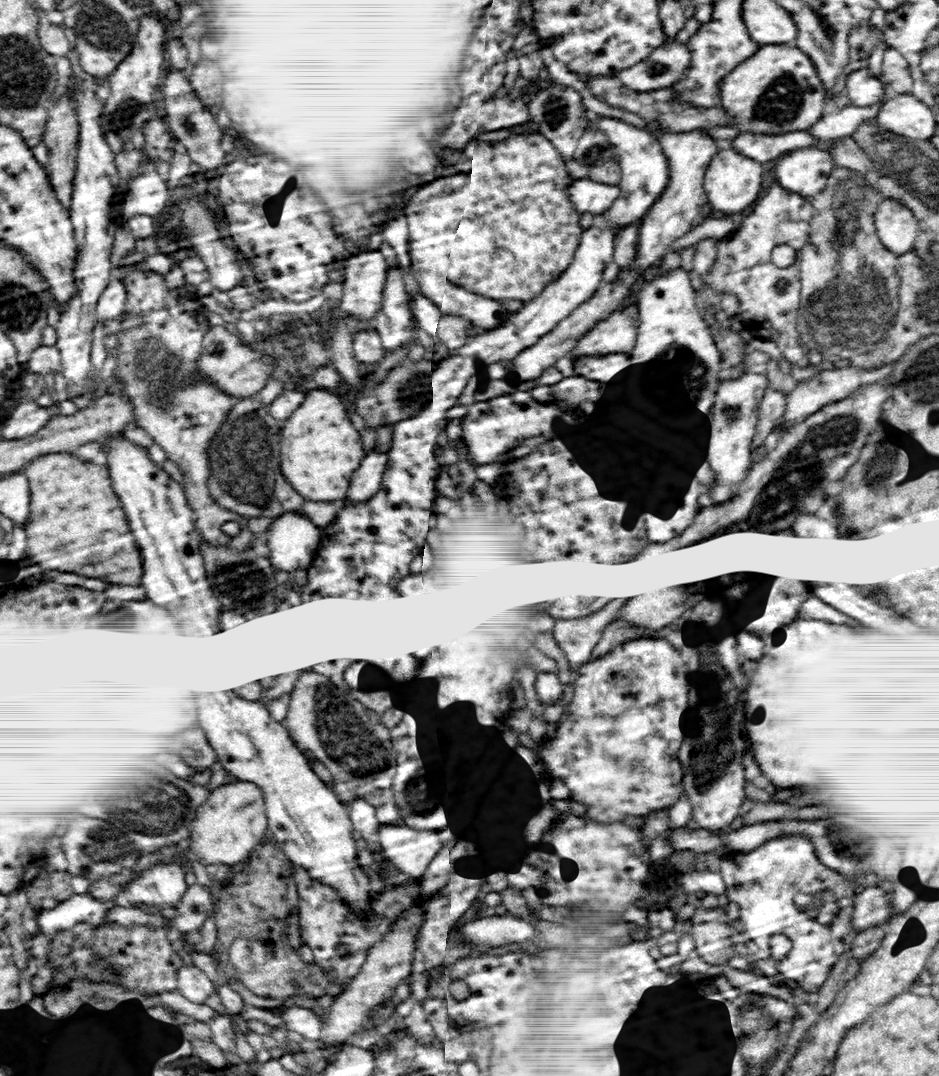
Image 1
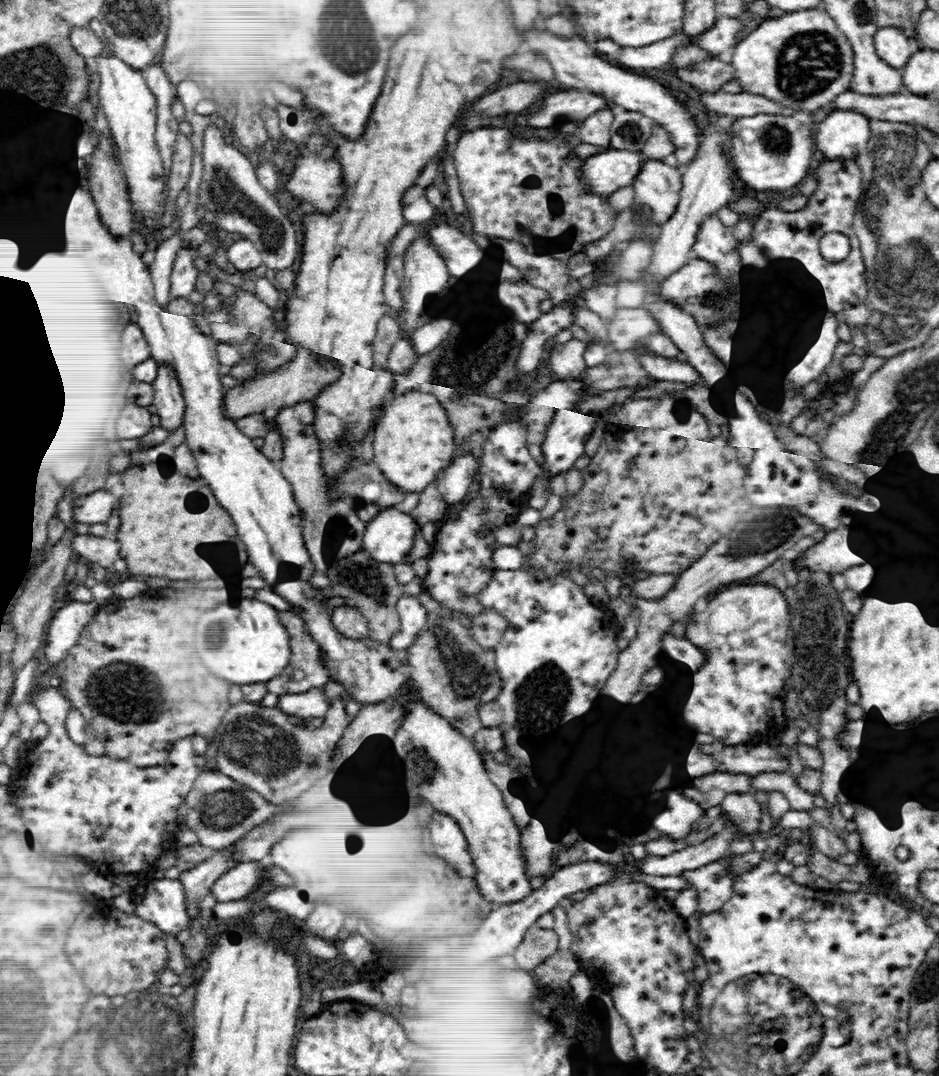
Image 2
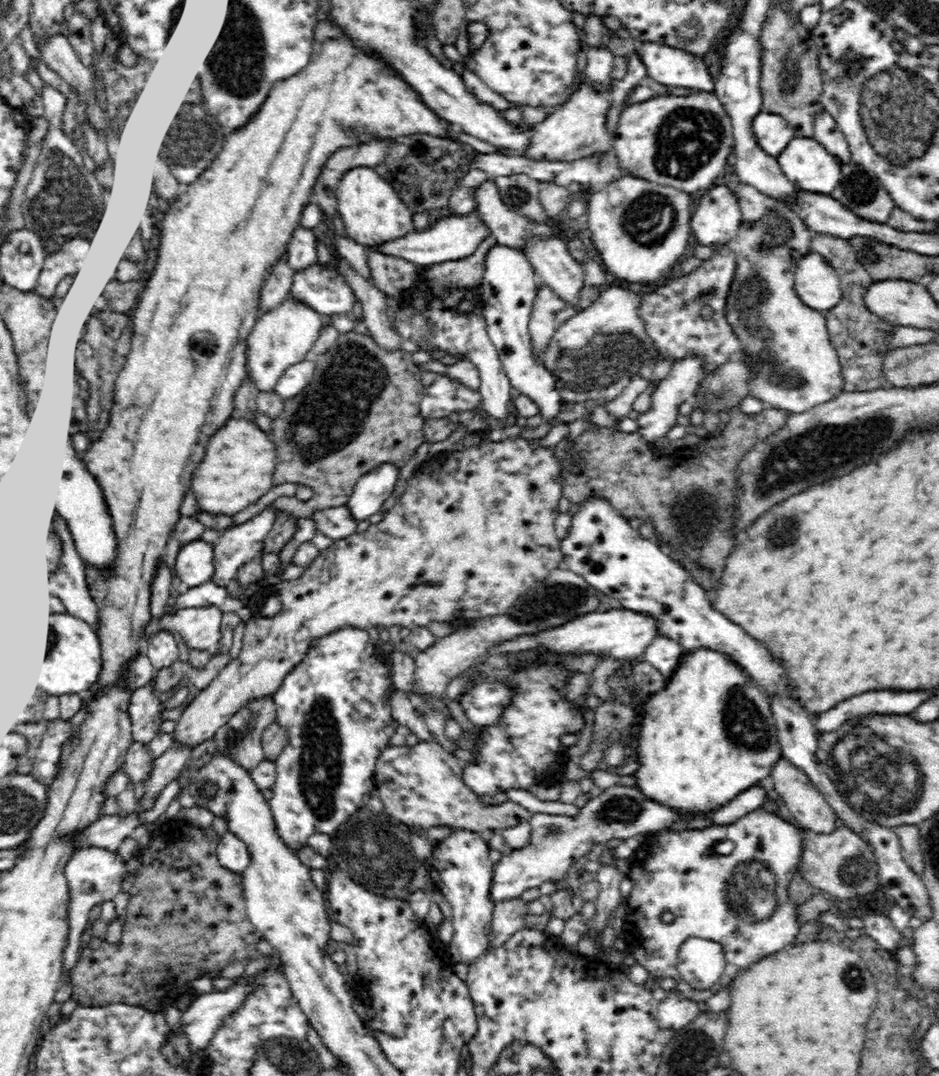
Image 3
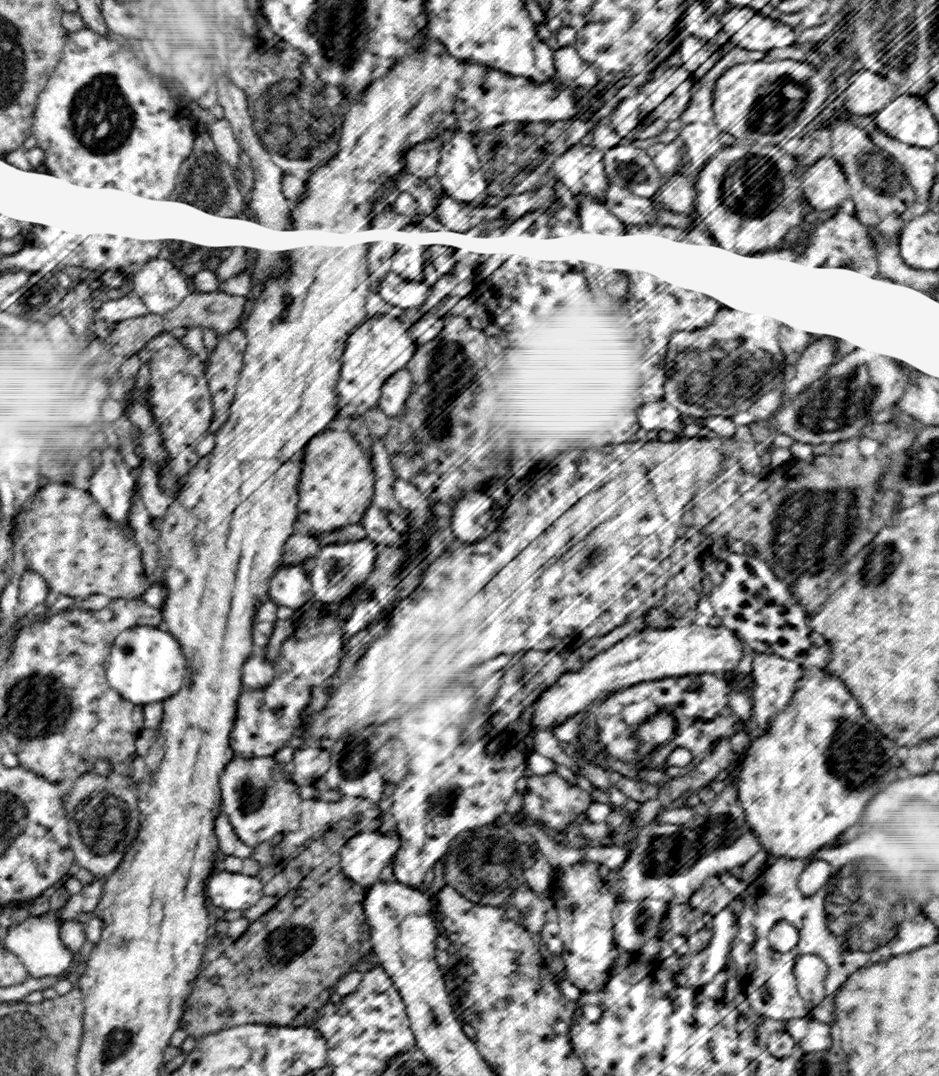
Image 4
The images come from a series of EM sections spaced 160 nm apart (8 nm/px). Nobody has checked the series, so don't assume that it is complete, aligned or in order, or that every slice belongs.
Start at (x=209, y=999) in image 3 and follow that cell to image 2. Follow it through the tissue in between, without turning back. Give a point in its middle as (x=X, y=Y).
(x=504, y=929)

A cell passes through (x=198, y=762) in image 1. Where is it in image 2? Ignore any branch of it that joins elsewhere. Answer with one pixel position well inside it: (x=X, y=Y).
(x=306, y=671)

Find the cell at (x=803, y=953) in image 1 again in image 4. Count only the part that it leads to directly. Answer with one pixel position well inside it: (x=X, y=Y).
(x=865, y=913)

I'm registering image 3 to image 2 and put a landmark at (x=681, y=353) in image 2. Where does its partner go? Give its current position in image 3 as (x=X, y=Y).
(x=531, y=415)

